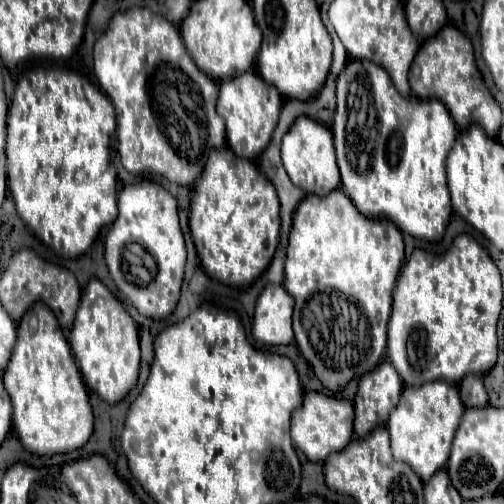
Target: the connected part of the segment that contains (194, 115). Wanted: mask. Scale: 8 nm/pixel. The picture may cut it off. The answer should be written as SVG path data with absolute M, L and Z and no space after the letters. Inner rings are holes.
M140 6L116 12L104 34L94 44L94 76L116 108L118 154L128 172L140 174L150 170L170 182L192 186L208 160L206 152L226 146L224 118L216 112L218 84L196 68L182 44L180 30L164 16Z

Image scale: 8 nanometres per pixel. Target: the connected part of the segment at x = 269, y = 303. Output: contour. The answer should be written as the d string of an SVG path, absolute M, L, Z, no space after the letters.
M268 284L256 302L252 324L254 340L268 346L288 344L294 338L292 310L294 300L288 296L286 288L282 284Z

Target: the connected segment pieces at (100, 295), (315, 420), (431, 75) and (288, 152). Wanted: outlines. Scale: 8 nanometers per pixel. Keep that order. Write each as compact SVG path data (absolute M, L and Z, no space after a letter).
M92 278L84 288L80 308L70 332L70 346L86 384L98 392L104 402L116 404L136 384L140 366L138 326L124 304L98 278Z
M306 392L302 406L296 408L296 412L292 414L292 430L290 430L292 444L296 448L300 448L308 456L308 460L324 462L328 458L328 454L338 452L352 440L352 436L354 436L352 424L354 424L352 402L332 398L322 392Z
M446 24L436 36L428 38L410 68L410 86L418 98L438 98L446 104L450 116L460 128L468 128L478 124L486 130L488 136L496 136L502 124L500 104L494 100L490 90L486 88L476 62L472 42L454 26Z
M300 116L296 124L284 134L282 140L282 162L286 162L286 172L290 180L306 190L308 194L316 196L328 196L328 192L336 190L340 186L340 172L336 168L336 154L332 144L332 134L326 126L318 124L316 120L308 116Z

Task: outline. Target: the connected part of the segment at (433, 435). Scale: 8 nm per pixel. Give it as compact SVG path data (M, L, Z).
M434 380L432 384L422 384L420 388L404 388L404 392L400 394L400 404L396 404L386 424L394 458L410 464L412 470L426 482L448 462L448 452L452 448L454 432L458 428L462 412L464 404L460 400L456 384Z

